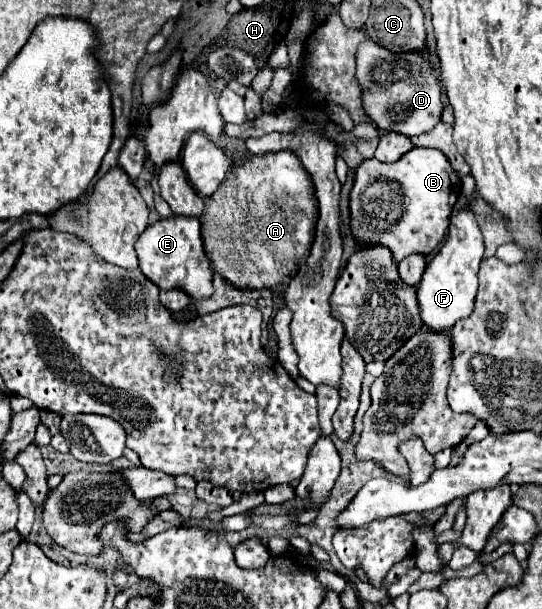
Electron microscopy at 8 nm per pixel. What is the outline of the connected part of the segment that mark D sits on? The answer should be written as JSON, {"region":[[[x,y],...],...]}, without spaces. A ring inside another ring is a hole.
{"region":[[[362,42],[356,50],[356,76],[362,88],[362,106],[368,118],[384,132],[398,132],[404,136],[418,136],[430,132],[442,114],[444,86],[440,82],[438,66],[428,62],[430,58],[418,52],[394,54],[374,44]],[[382,74],[384,82],[378,82]]]}

